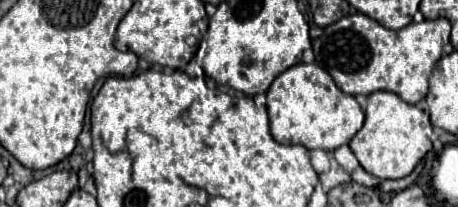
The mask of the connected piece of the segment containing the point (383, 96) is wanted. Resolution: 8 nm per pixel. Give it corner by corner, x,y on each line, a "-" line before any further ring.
373,92
365,108
365,124
353,136
351,150
365,172
377,178
405,178
413,172
417,162
431,150
431,122
429,114
413,104
403,102
393,92

